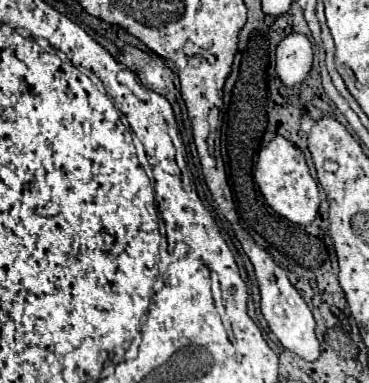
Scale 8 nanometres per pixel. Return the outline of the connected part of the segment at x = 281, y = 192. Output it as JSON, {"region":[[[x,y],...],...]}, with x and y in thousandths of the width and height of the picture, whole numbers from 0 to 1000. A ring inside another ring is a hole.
{"region":[[[748,355],[726,381],[705,392],[688,470],[715,512],[715,522],[770,569],[780,569],[797,585],[840,585],[867,538],[867,507],[851,465],[835,449],[824,402],[813,386],[802,386],[791,371],[780,371],[764,355]]]}

